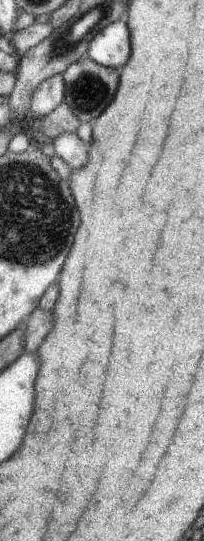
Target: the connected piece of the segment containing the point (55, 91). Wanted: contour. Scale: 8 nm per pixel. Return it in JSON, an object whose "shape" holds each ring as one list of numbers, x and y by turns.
{"shape":[[55,74,41,81,37,89,31,95,29,103,30,116,44,116,53,111,61,102,65,95,65,83,61,74]]}

